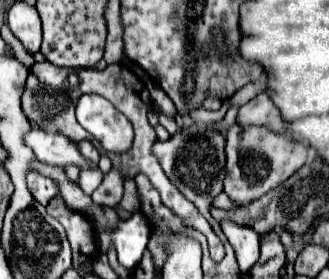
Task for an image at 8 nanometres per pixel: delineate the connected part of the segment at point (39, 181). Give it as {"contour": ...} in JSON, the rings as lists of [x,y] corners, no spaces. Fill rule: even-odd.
{"contour":[[[34,169],[28,171],[26,183],[28,183],[28,189],[30,189],[32,197],[34,197],[38,203],[42,203],[42,205],[48,205],[48,201],[58,195],[56,183],[54,183],[52,179],[44,177],[44,175],[38,175],[38,171],[34,171]]]}

